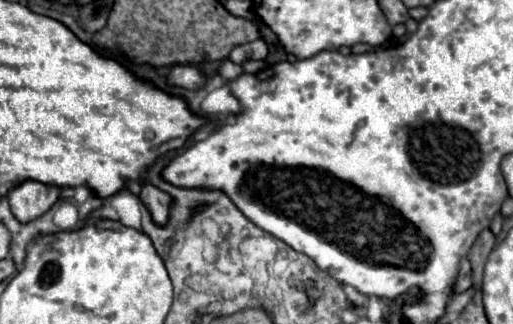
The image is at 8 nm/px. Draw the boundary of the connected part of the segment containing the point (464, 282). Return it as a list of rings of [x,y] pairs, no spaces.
[[[467,258],[461,260],[461,270],[459,270],[459,278],[457,278],[457,284],[455,284],[455,290],[457,292],[463,292],[467,288],[471,288],[471,264],[467,264]]]

